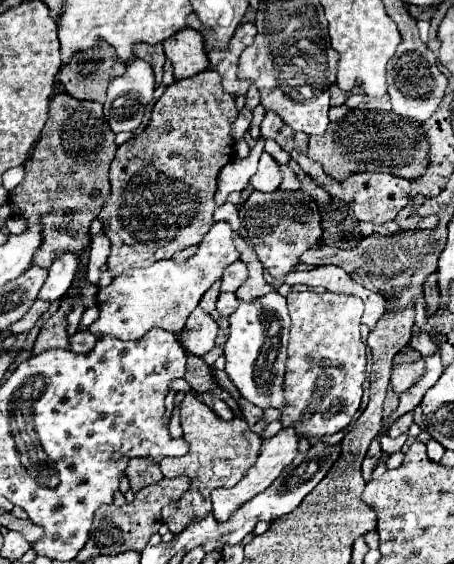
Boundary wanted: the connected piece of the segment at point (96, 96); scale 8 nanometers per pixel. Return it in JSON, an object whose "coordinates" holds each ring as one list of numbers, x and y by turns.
{"coordinates":[[100,42,100,46,76,52,68,64,60,68,58,82,64,90,78,100,106,100,108,84,126,72,126,62,116,56,108,42]]}

